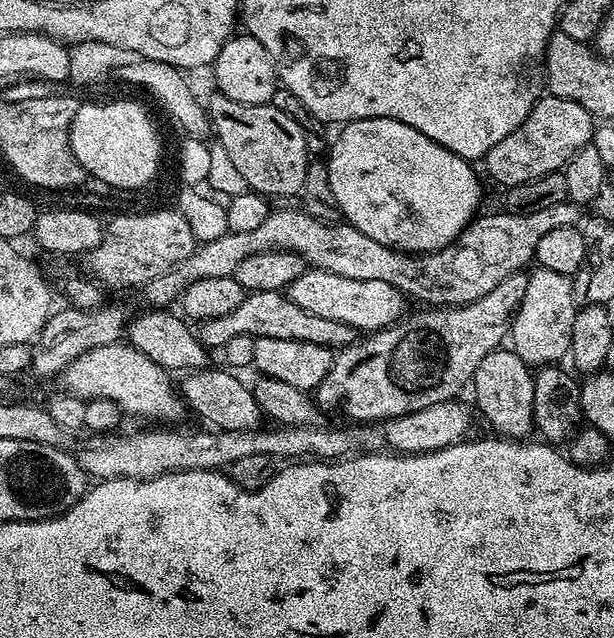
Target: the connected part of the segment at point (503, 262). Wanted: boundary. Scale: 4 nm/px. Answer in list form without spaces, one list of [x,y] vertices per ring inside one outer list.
[[[566,200],[530,214],[482,213],[465,227],[458,241],[442,250],[418,256],[379,244],[379,240],[363,236],[363,232],[348,224],[321,222],[301,208],[273,208],[267,220],[263,220],[263,224],[257,225],[252,232],[230,230],[215,240],[202,242],[187,260],[181,260],[175,268],[163,272],[163,276],[155,276],[155,280],[143,287],[144,305],[149,308],[172,307],[180,299],[181,293],[195,284],[195,280],[209,280],[211,276],[232,278],[247,256],[286,250],[299,255],[314,270],[335,272],[351,280],[383,280],[383,284],[391,284],[410,299],[419,298],[423,301],[421,303],[434,304],[439,308],[465,306],[487,296],[491,288],[499,288],[507,276],[522,273],[526,269],[525,265],[534,261],[539,240],[543,240],[547,232],[552,232],[554,228],[578,225],[577,210],[578,203]]]

